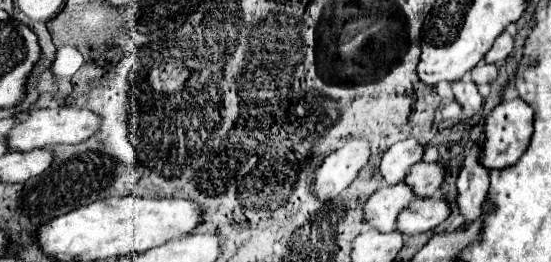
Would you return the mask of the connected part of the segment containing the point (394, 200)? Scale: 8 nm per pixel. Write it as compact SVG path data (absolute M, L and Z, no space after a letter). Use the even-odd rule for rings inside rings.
M396 183L378 189L364 205L366 219L382 233L396 229L396 219L402 209L406 209L416 199L414 191L406 183Z

